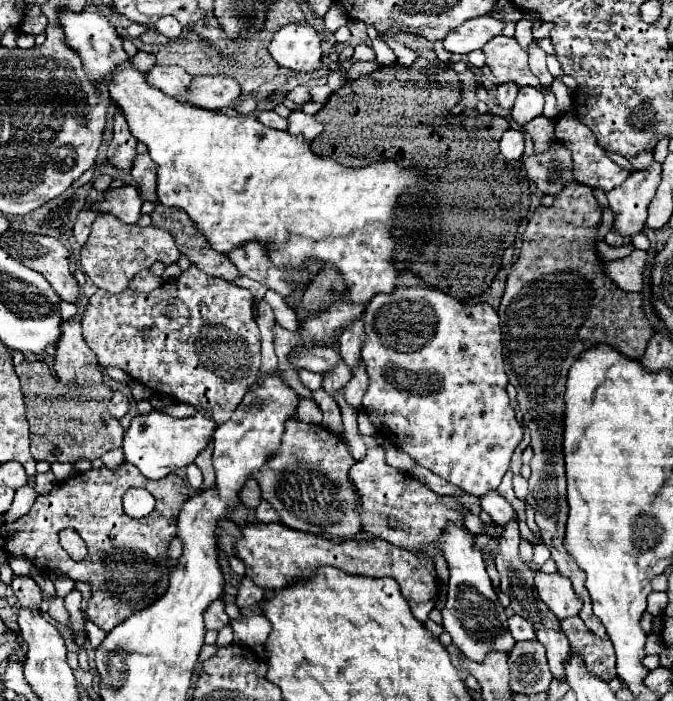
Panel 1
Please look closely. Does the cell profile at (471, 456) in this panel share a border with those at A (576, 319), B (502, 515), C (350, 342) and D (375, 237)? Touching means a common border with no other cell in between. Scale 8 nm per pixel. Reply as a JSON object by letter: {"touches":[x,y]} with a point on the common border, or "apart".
{"A":{"touches":[502,345]},"B":{"touches":[487,492]},"C":{"touches":[364,337]},"D":{"touches":[377,294]}}

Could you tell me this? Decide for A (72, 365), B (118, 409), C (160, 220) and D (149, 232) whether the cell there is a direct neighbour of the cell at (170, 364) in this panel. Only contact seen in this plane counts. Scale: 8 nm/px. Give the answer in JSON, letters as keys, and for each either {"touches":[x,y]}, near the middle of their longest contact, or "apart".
{"A":{"touches":[88,345]},"B":"apart","C":{"touches":[210,274]},"D":{"touches":[111,292]}}

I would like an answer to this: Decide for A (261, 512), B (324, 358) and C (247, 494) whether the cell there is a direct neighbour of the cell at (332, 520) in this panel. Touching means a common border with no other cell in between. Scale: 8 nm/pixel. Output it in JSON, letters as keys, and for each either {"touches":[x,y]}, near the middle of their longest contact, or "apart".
{"A":{"touches":[272,508]},"B":"apart","C":{"touches":[258,486]}}

